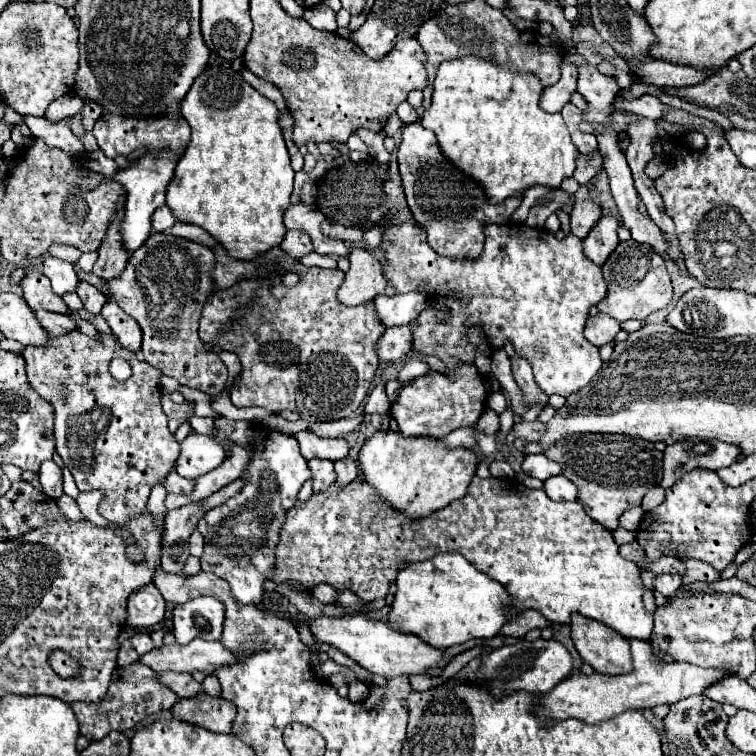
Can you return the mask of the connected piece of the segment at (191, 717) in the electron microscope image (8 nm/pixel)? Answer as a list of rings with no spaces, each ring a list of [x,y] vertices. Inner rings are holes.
[[[207,693],[195,699],[179,699],[173,709],[173,717],[213,733],[231,733],[235,719],[235,707],[225,699],[209,697]]]

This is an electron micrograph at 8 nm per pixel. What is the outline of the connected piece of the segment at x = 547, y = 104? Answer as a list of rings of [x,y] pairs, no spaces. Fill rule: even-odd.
[[[563,61],[561,69],[563,77],[559,79],[559,83],[545,87],[543,95],[539,97],[539,107],[543,107],[543,111],[547,113],[561,113],[561,109],[569,103],[571,95],[577,91],[577,67]]]

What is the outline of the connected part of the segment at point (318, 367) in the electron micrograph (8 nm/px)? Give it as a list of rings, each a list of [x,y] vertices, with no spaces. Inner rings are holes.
[[[295,263],[291,271],[301,279],[293,287],[283,285],[281,275],[271,275],[255,281],[239,281],[229,289],[213,293],[203,305],[199,339],[207,345],[219,345],[239,357],[243,369],[231,389],[231,401],[235,407],[259,405],[271,413],[289,409],[297,411],[301,419],[309,423],[353,417],[373,383],[379,365],[375,343],[383,335],[385,327],[379,325],[379,319],[375,319],[373,303],[345,307],[337,301],[337,289],[341,287],[345,275],[341,269],[305,267],[303,263]],[[243,305],[249,307],[247,313],[235,317],[237,309]]]

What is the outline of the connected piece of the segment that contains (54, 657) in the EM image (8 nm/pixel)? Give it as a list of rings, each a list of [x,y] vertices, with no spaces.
[[[61,651],[51,653],[51,667],[55,667],[59,677],[75,677],[75,671],[79,671],[79,665],[71,659],[71,655],[63,655]]]

